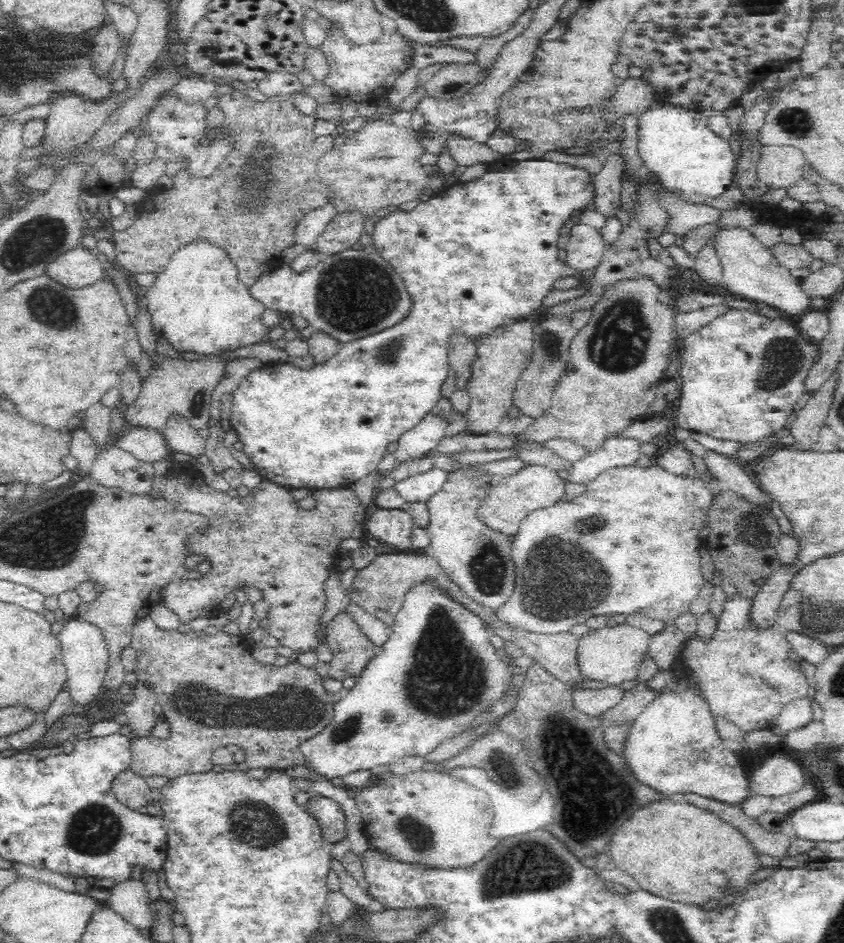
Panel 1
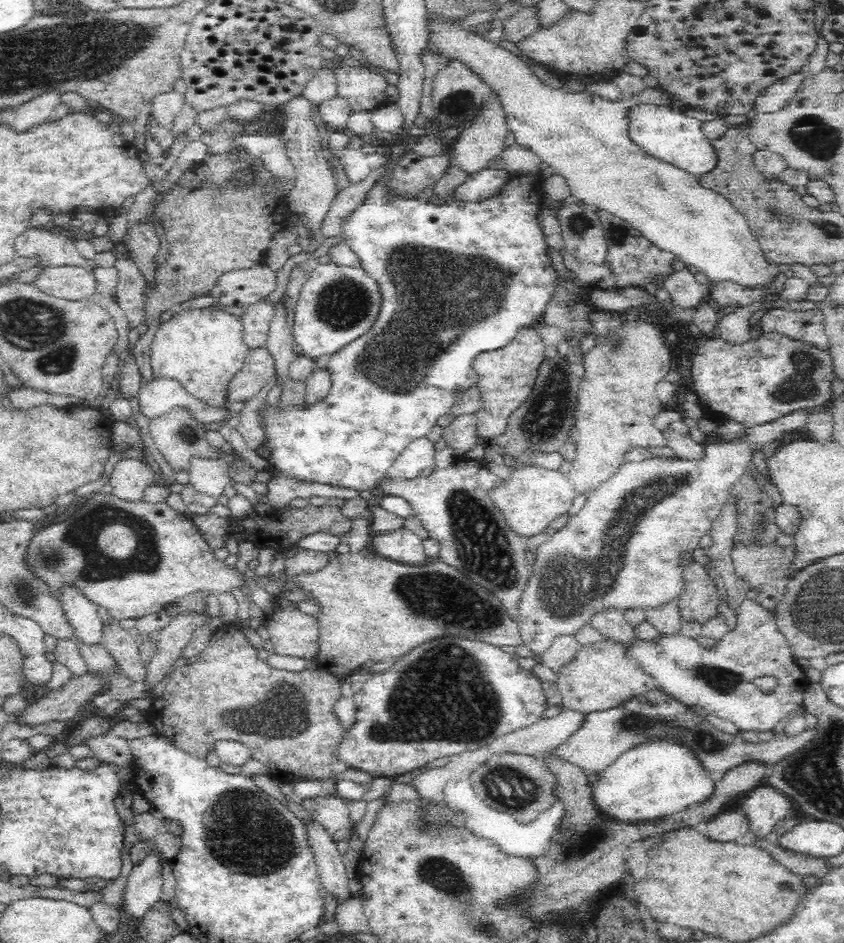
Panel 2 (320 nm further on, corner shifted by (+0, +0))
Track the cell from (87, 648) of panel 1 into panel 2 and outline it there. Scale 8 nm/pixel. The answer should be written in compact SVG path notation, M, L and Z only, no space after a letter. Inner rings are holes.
M65 587L63 598L60 600L62 611L73 628L73 636L77 642L88 646L101 644L103 636L102 620L98 616L98 608L86 599L82 593L73 588Z

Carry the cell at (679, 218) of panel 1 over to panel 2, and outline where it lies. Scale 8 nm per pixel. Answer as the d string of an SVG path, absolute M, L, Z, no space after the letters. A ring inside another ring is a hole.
M462 20L460 22L454 22L454 24L449 24L449 22L432 22L432 24L427 24L427 30L429 32L428 37L433 39L433 42L440 48L444 53L444 56L448 59L458 59L458 61L464 63L464 65L470 67L476 75L480 75L486 85L490 86L494 91L498 91L498 97L502 101L503 110L506 115L507 127L514 131L515 142L525 147L528 147L532 152L536 153L547 172L552 174L562 175L568 186L570 187L570 194L579 198L586 205L594 205L597 209L602 209L610 212L610 214L616 215L622 220L631 224L631 228L636 228L640 231L640 234L647 238L652 244L655 244L658 248L670 251L676 256L680 261L694 268L698 268L699 272L706 274L710 278L710 282L729 282L742 286L744 289L758 289L759 287L764 287L770 285L780 273L784 273L789 266L786 264L773 264L771 261L766 260L763 250L758 244L758 240L754 234L752 234L747 218L742 216L731 204L729 200L726 200L723 196L720 196L717 192L708 190L707 188L702 188L700 184L699 177L688 174L684 170L680 170L672 164L668 164L663 160L651 157L648 153L645 153L634 141L632 141L631 136L628 134L628 125L631 116L631 109L636 107L640 103L650 104L660 106L674 107L671 102L671 96L664 91L662 88L655 87L644 87L640 92L621 95L616 102L604 98L604 96L598 96L598 94L583 92L564 92L562 89L554 89L551 86L546 86L536 75L533 73L532 69L521 60L520 57L515 56L508 50L505 50L497 44L494 44L486 39L480 34L476 34L473 29L464 29L462 27Z

